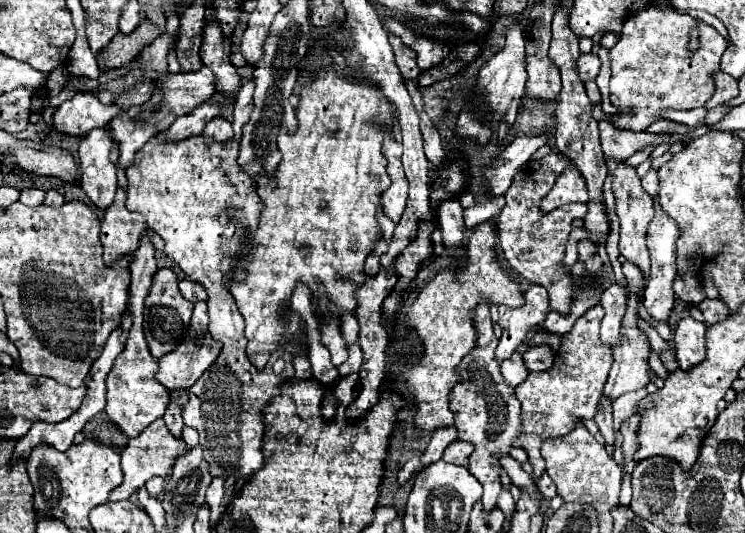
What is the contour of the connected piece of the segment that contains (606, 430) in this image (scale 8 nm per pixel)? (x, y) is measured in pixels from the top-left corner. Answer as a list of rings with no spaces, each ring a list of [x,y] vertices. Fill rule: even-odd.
[[[603,397],[603,405],[601,405],[601,409],[597,411],[597,415],[593,419],[599,425],[599,431],[605,437],[605,449],[611,455],[613,453],[611,445],[615,441],[615,435],[613,435],[615,429],[613,429],[613,401],[609,397]]]

